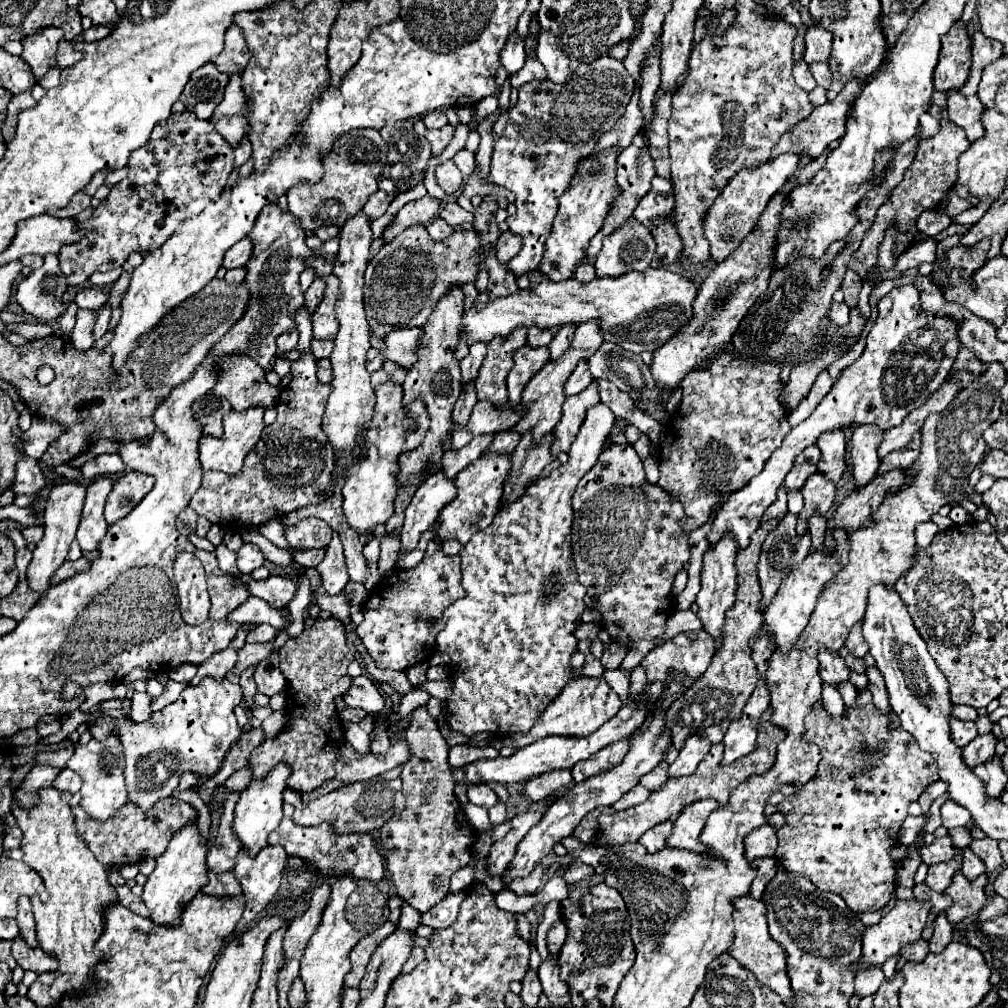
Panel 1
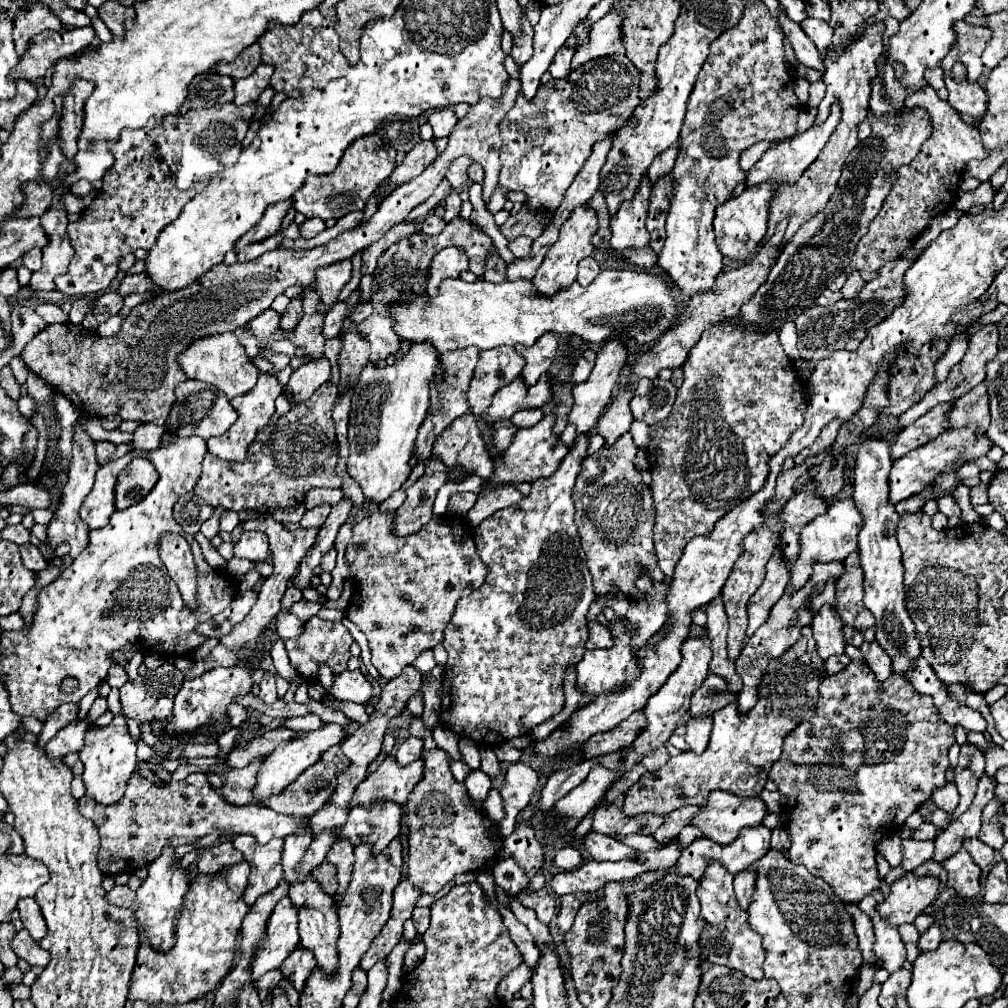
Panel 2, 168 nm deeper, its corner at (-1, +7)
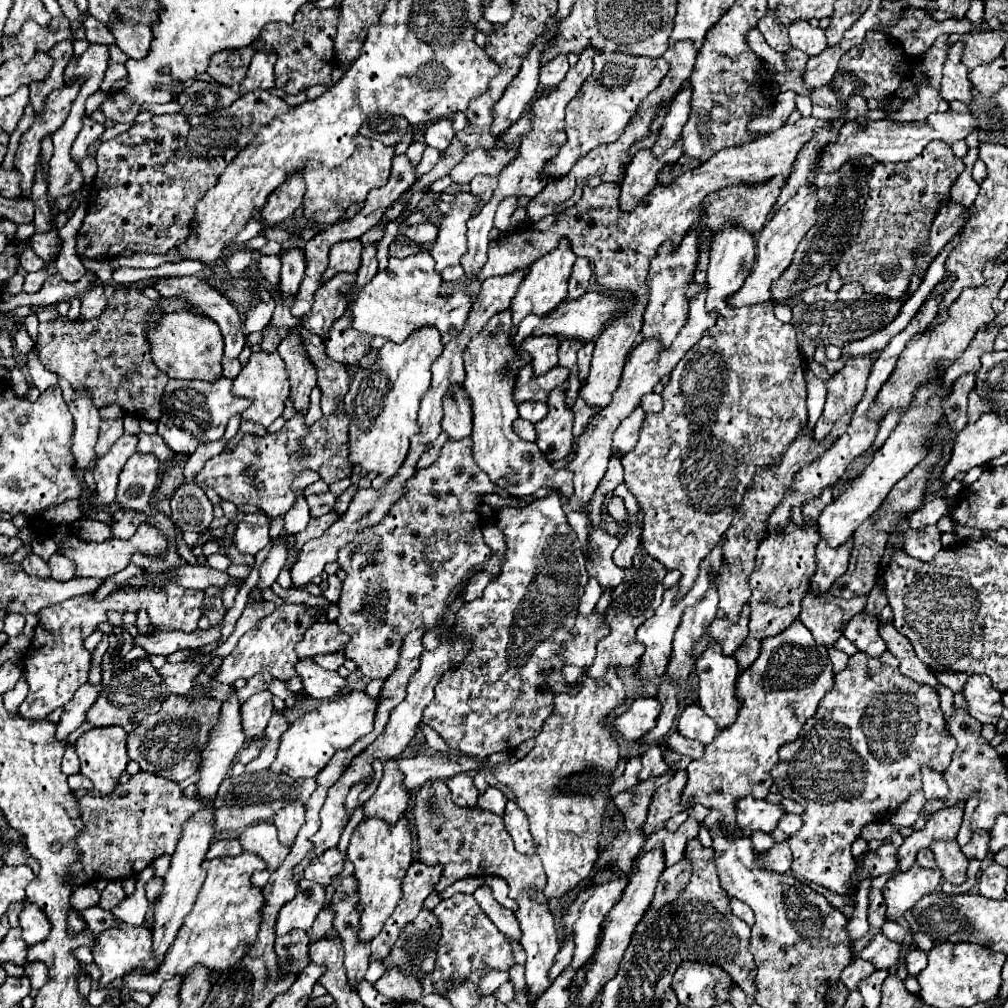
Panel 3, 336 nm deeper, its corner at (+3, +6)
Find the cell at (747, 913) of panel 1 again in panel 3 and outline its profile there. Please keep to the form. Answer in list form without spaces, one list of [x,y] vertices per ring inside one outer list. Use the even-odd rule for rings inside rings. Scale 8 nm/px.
[[[695,838],[687,842],[687,856],[693,862],[693,876],[687,888],[673,902],[675,922],[681,930],[681,958],[721,966],[733,978],[733,982],[739,984],[743,992],[747,992],[747,996],[755,996],[755,962],[749,952],[751,928],[741,918],[731,914],[729,896],[721,888],[721,882],[717,878],[715,852],[713,848],[703,848],[701,842]]]

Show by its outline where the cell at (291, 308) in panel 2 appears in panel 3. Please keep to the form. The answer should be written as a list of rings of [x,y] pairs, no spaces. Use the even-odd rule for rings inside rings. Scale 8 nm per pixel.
[[[293,248],[289,252],[285,252],[281,256],[281,282],[279,282],[279,290],[283,294],[283,300],[293,298],[303,282],[303,274],[305,274],[305,258],[303,252],[299,248]]]

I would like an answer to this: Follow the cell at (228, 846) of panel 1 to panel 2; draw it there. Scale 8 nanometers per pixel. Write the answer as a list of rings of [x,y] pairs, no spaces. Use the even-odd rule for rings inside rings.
[[[255,759],[249,767],[243,769],[229,769],[225,775],[225,785],[221,789],[221,795],[225,801],[233,805],[247,805],[253,799],[253,787],[255,787],[255,775],[261,767],[263,759]]]

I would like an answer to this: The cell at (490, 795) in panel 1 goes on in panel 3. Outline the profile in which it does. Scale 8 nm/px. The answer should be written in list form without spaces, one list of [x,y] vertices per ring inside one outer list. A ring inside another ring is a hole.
[[[459,774],[451,780],[447,780],[447,786],[451,790],[453,802],[457,806],[475,806],[477,798],[479,798],[479,790],[473,784],[473,778],[469,774]]]

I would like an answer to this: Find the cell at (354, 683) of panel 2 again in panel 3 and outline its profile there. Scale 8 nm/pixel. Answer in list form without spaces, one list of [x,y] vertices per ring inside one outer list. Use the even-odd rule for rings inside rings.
[[[311,658],[299,660],[297,674],[303,680],[305,692],[315,700],[331,700],[345,692],[347,680],[339,672],[329,672],[319,668]]]

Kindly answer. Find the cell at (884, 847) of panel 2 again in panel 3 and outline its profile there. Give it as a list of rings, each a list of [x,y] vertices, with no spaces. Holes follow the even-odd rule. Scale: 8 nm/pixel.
[[[875,934],[877,938],[871,940],[871,944],[867,944],[867,948],[863,948],[859,952],[859,956],[867,962],[871,962],[877,970],[889,970],[901,951],[901,944],[889,940],[884,934]]]

